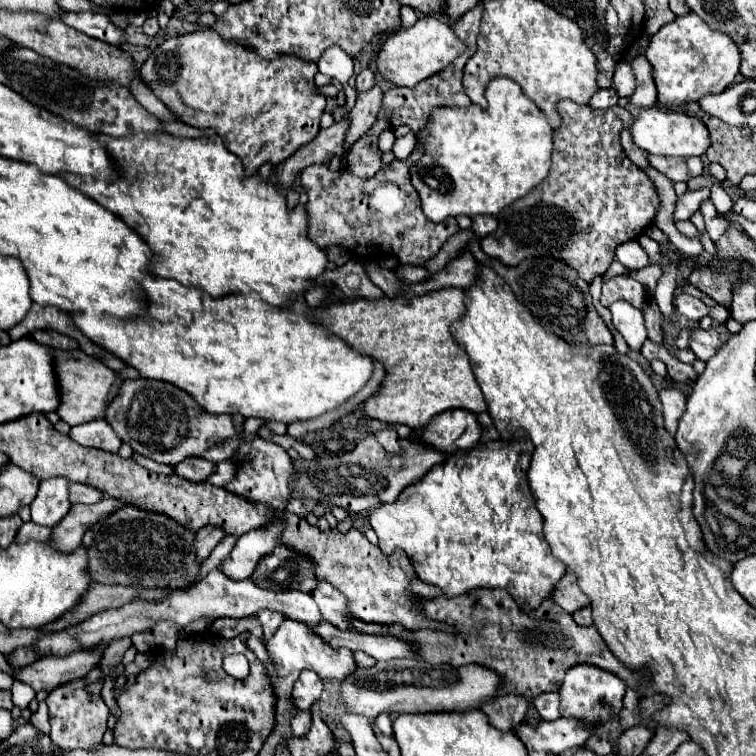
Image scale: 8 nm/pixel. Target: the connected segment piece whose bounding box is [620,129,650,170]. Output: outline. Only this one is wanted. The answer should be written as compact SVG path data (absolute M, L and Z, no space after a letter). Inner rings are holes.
M625 129L620 136L620 143L623 147L624 152L626 153L627 157L634 163L636 164L639 168L643 169L642 166L646 166L646 164L648 164L648 166L650 166L647 156L648 153L644 152L644 150L638 148L632 141L632 137L630 135L630 133L628 132L629 129ZM625 134L628 137L628 140L626 143L630 143L630 144L625 144Z

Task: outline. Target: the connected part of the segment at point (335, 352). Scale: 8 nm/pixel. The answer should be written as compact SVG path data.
M146 274L140 278L140 286L144 288L144 296L148 300L148 308L142 316L118 318L84 312L72 312L68 316L76 330L80 330L94 344L118 356L124 364L136 368L142 378L162 380L178 386L210 414L242 414L244 418L256 416L284 424L310 420L344 404L372 376L372 358L360 356L348 348L348 344L308 322L304 316L264 304L264 300L252 292L210 298L198 288L186 288L174 280Z

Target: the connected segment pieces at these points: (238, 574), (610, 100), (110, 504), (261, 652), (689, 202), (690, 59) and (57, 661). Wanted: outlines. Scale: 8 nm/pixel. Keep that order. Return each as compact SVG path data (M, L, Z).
M276 520L268 528L252 530L240 536L232 548L232 552L222 560L220 570L232 580L250 578L252 568L260 562L260 556L266 556L274 548L280 548L280 532L284 530L284 522Z
M606 88L606 90L598 90L596 96L590 98L588 106L590 108L608 108L608 106L614 106L616 102L618 102L618 94L612 88Z
M104 496L100 502L84 506L84 504L74 504L66 518L52 528L50 534L50 544L58 552L74 552L82 544L82 534L98 522L98 518L108 516L108 512L114 512L114 508L126 506L122 500L114 500L110 496Z
M251 634L249 639L246 642L247 647L255 653L257 658L262 662L262 664L267 669L268 673L271 675L275 675L275 669L270 663L265 645L261 639L256 638Z
M710 186L702 188L702 190L694 190L694 192L686 192L684 196L678 198L678 204L676 204L676 212L674 212L674 218L676 220L688 220L700 206L700 202L704 202L704 198L710 196Z
M688 12L664 24L646 48L646 60L652 66L652 78L662 106L696 102L708 94L718 94L732 84L740 68L740 50L728 36L712 30L698 14Z
M96 648L72 652L70 656L44 656L42 660L24 666L14 668L12 678L20 680L22 684L28 684L30 688L38 690L54 690L60 684L72 682L76 678L84 678L94 664L100 660L100 652Z

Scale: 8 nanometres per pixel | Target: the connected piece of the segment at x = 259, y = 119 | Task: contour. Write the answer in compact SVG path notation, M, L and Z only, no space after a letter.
M198 30L192 34L172 36L160 44L140 68L146 86L170 108L176 118L194 128L212 128L224 140L226 148L244 164L244 174L254 176L266 162L280 164L292 156L300 146L308 144L320 130L320 116L326 98L316 94L314 62L296 56L278 56L276 60L258 58L252 50L220 40L214 30Z

